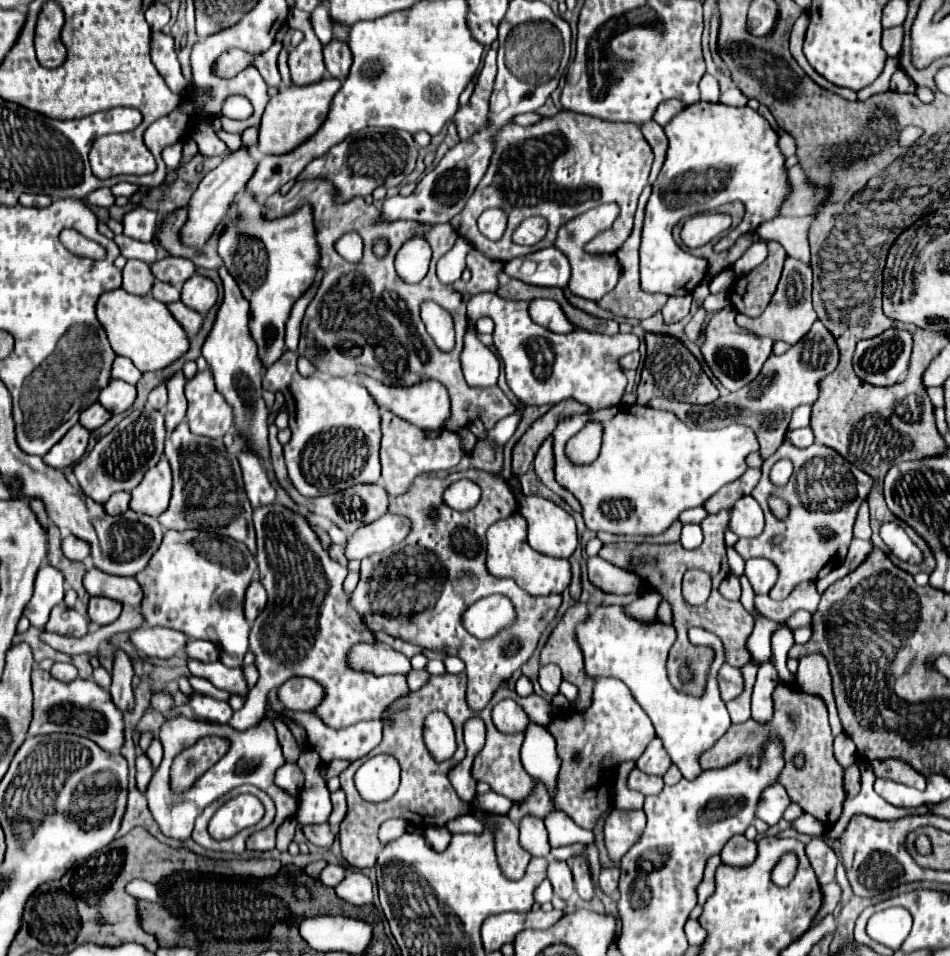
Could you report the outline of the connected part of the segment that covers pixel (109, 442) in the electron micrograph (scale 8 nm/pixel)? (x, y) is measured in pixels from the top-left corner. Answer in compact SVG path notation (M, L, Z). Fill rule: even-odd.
M133 410L111 434L101 438L95 448L75 464L73 474L89 498L105 504L113 492L131 492L143 480L143 474L159 462L159 456L163 454L163 442L163 414L157 410Z

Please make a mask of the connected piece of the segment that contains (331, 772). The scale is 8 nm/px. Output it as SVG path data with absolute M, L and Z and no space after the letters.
M335 760L335 762L327 764L327 766L321 770L321 776L323 776L325 780L329 780L329 778L333 778L333 776L339 776L349 764L351 764L351 760Z

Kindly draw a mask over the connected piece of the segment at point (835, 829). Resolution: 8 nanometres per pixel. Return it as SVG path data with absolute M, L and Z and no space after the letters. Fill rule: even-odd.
M857 760L857 764L859 764L859 770L861 770L861 792L855 798L845 800L843 814L841 814L838 822L827 832L829 838L839 838L853 814L867 814L867 816L881 818L881 820L893 820L893 818L901 818L901 816L907 816L907 814L929 814L931 812L929 806L897 808L897 806L885 802L873 790L875 774L871 770L871 764L869 762L859 762L859 760Z

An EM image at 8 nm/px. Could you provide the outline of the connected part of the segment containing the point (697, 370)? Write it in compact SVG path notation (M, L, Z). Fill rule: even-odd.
M645 332L645 344L647 344L647 358L637 388L637 404L641 406L649 404L649 400L655 396L675 398L679 402L689 402L689 404L711 404L719 398L719 390L705 374L699 360L675 336Z

